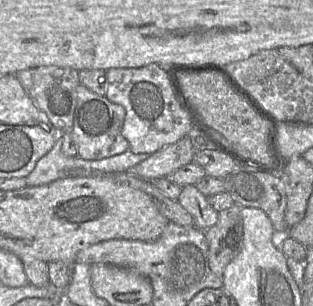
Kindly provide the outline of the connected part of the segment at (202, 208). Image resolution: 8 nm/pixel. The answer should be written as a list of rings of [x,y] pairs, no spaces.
[[[195,185],[182,187],[178,202],[192,216],[196,228],[206,231],[217,223],[219,212],[209,204],[208,198]]]

